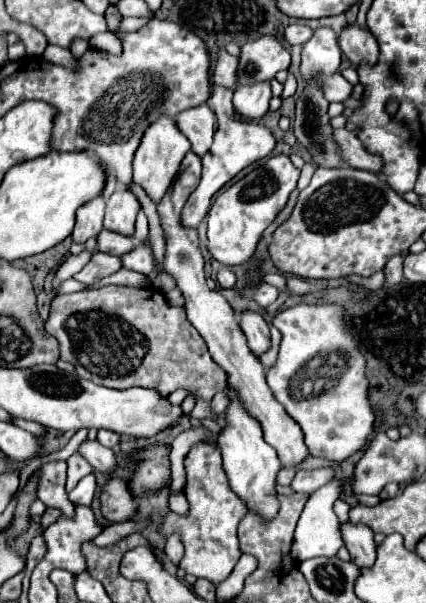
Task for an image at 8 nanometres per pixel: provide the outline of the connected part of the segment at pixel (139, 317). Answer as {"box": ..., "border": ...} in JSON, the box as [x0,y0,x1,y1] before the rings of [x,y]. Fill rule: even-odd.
{"box":[45,286,227,418],"border":[[[105,286],[99,290],[83,290],[75,294],[55,296],[49,310],[49,320],[45,328],[59,340],[61,344],[61,360],[71,362],[79,374],[79,378],[91,380],[105,388],[125,390],[131,386],[143,388],[159,388],[163,396],[169,396],[177,388],[187,388],[189,394],[197,398],[197,418],[211,418],[217,416],[211,412],[211,398],[217,390],[227,388],[227,376],[209,356],[205,340],[195,332],[195,326],[187,320],[185,308],[175,308],[167,304],[167,298],[157,288],[133,288],[133,286]]]}

